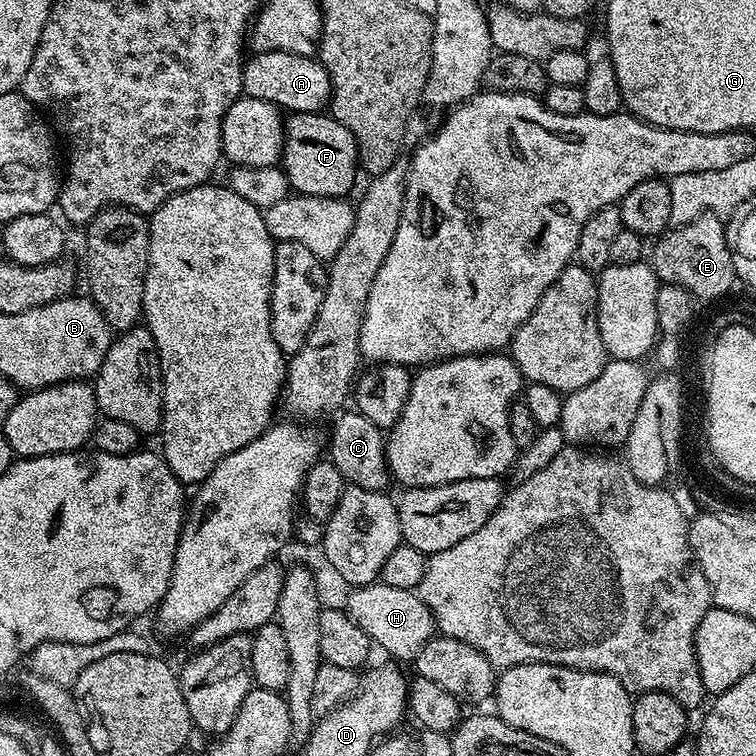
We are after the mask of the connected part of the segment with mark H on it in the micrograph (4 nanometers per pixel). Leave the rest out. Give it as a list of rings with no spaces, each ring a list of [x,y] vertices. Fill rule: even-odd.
[[[383,582],[364,584],[361,588],[352,588],[348,594],[346,605],[348,617],[358,626],[362,626],[364,633],[372,640],[377,649],[385,648],[397,661],[411,661],[420,653],[420,648],[426,641],[431,640],[436,632],[436,623],[432,612],[420,600],[419,591],[398,586],[386,586]]]

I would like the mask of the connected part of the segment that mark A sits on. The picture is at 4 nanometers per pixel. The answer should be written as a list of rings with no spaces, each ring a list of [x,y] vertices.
[[[257,52],[244,61],[243,95],[262,98],[285,113],[318,112],[329,107],[332,98],[330,74],[319,59],[289,52]]]

